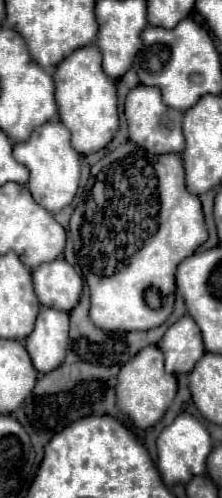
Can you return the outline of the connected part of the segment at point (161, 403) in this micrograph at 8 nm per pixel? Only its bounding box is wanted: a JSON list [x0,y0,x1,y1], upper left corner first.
[116,346,177,428]

